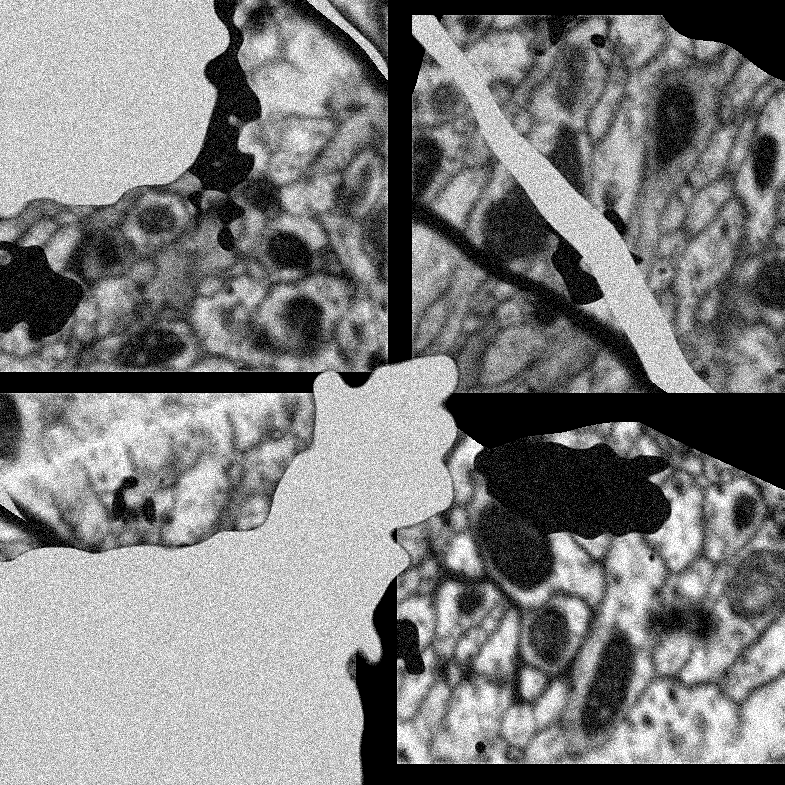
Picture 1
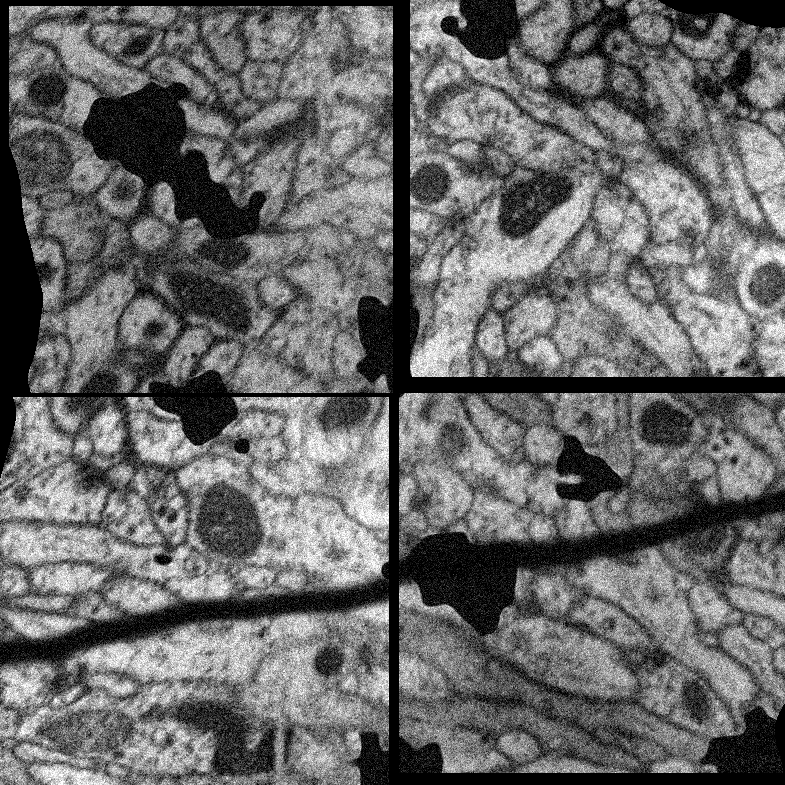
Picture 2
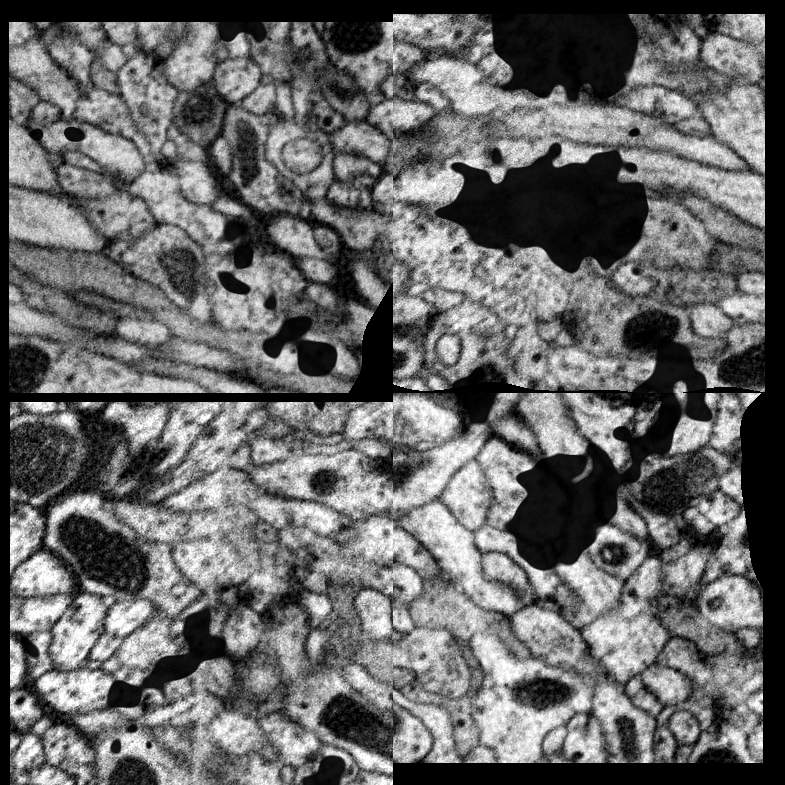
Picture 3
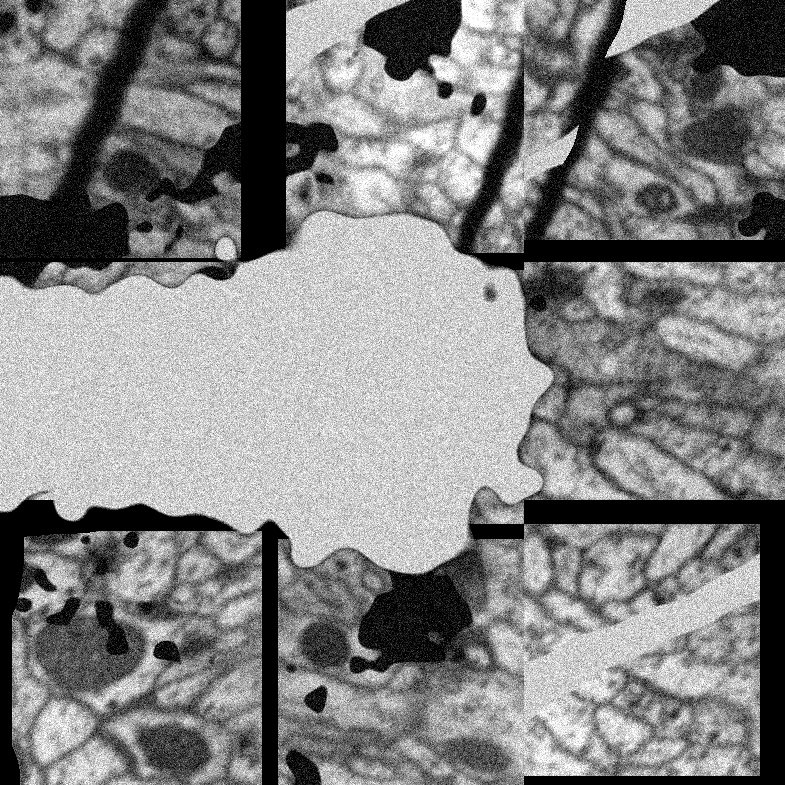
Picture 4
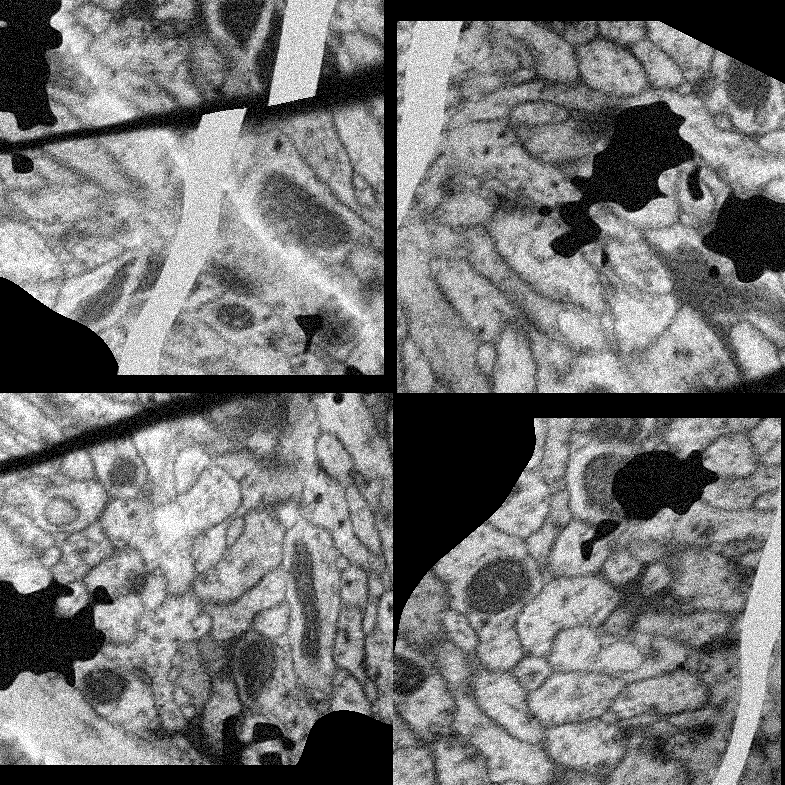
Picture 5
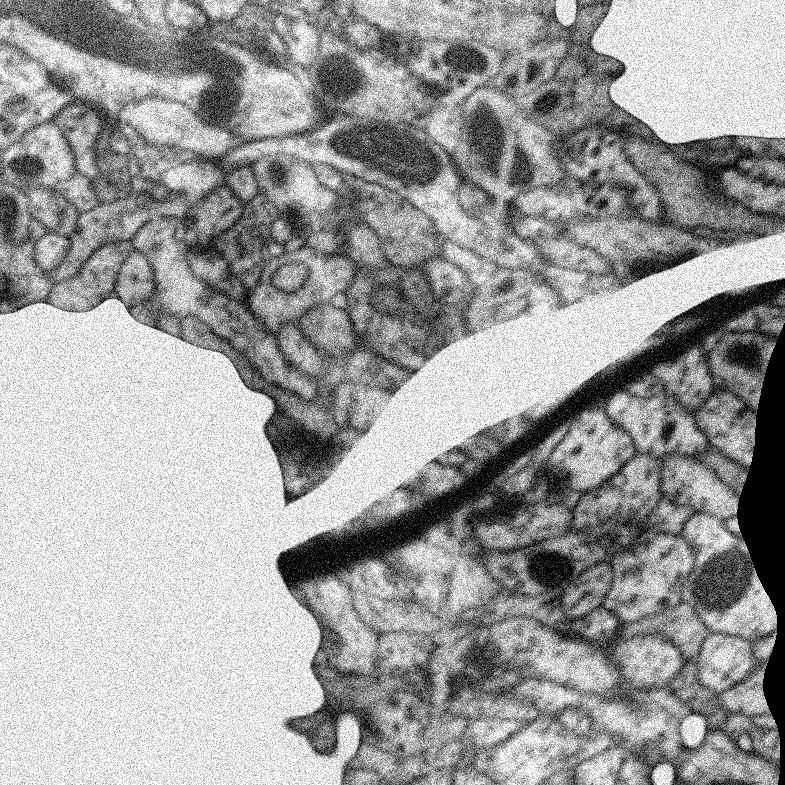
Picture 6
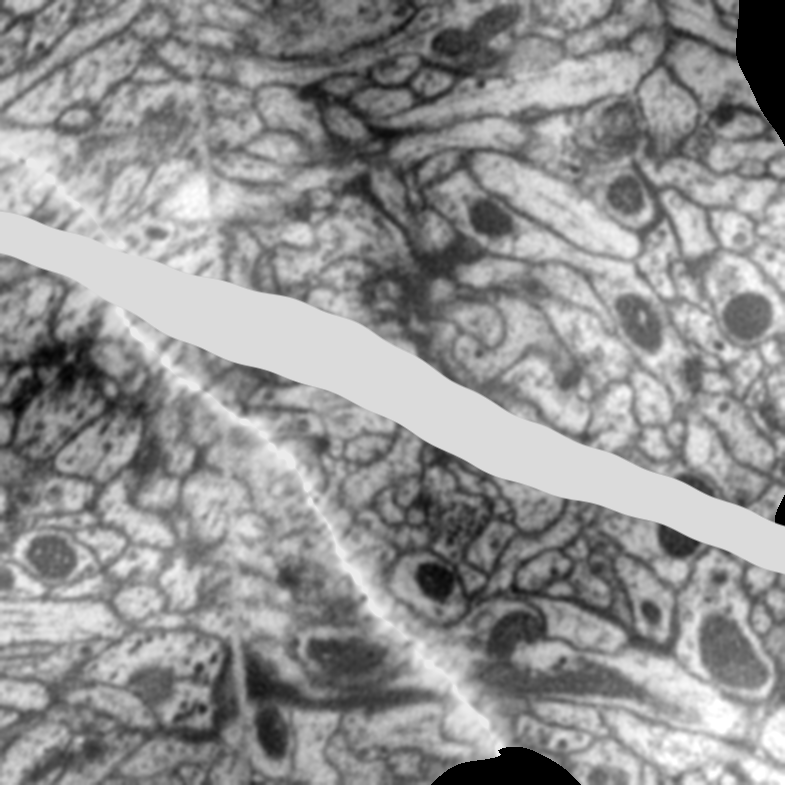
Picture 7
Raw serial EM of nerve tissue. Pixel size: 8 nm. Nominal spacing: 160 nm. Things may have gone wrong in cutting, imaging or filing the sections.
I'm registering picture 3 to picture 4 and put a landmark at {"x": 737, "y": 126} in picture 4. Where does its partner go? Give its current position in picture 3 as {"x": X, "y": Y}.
{"x": 677, "y": 480}

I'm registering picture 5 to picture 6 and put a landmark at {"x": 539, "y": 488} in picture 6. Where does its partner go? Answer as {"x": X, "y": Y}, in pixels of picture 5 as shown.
{"x": 642, "y": 733}

